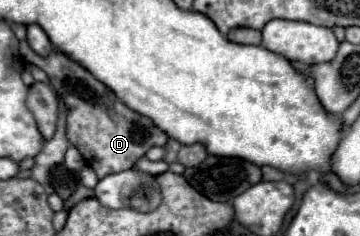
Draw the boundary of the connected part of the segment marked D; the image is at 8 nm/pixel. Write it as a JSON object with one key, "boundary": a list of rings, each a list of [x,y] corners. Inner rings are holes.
{"boundary":[[[26,40],[20,42],[20,54],[24,60],[42,68],[48,74],[54,92],[62,98],[64,106],[68,108],[66,138],[72,146],[80,150],[82,158],[96,172],[98,178],[130,170],[134,162],[148,152],[148,148],[164,146],[168,142],[168,134],[164,130],[156,128],[150,118],[128,108],[122,100],[116,98],[114,92],[110,92],[106,84],[96,80],[86,68],[70,60],[66,54],[52,52],[48,56],[38,56],[34,54],[34,50],[30,50]],[[106,94],[108,94],[108,106],[106,106]]]}

